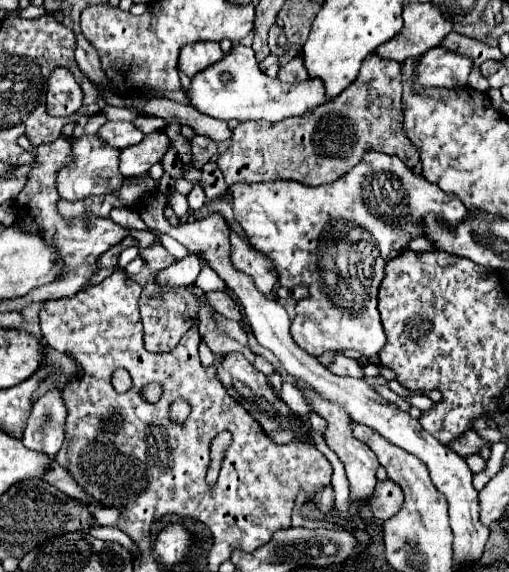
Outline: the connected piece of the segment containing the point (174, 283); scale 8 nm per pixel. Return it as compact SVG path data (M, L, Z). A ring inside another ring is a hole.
M189 253L187 257L165 267L165 271L157 273L157 279L155 279L157 289L169 291L169 289L177 289L177 287L191 287L195 283L195 279L199 277L203 265L207 265L205 257L201 257L199 253Z

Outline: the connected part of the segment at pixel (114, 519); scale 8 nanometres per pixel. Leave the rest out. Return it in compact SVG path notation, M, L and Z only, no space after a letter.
M91 505L91 515L95 517L95 521L99 521L101 525L117 525L121 519L121 509L117 507L105 507L105 509L97 509Z

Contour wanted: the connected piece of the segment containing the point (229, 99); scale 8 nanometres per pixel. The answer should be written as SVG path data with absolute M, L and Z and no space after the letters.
M237 45L225 59L207 67L191 79L191 91L187 95L195 109L217 119L255 119L255 121L281 121L285 117L305 115L331 97L325 93L321 79L307 79L301 83L283 83L279 79L269 79L259 71L255 53L251 47Z

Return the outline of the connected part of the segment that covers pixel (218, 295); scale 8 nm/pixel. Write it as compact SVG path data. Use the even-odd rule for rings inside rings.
M215 291L215 293L205 293L201 297L201 301L205 301L207 305L211 305L217 313L221 313L223 317L227 319L233 319L233 321L241 321L241 307L237 305L237 301L233 297L229 297L227 293L223 291Z

